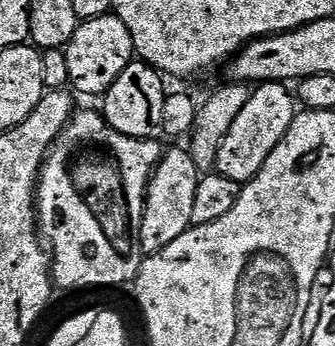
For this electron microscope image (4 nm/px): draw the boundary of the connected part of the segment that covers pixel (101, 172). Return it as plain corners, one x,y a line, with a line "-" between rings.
101,110
81,111
58,134
36,183
36,219
52,252
52,277
66,291
78,291
81,287
118,287
121,283
130,285
137,280
142,267
146,190
154,168
162,160
164,147
157,138
137,139
117,132
106,121
100,121

